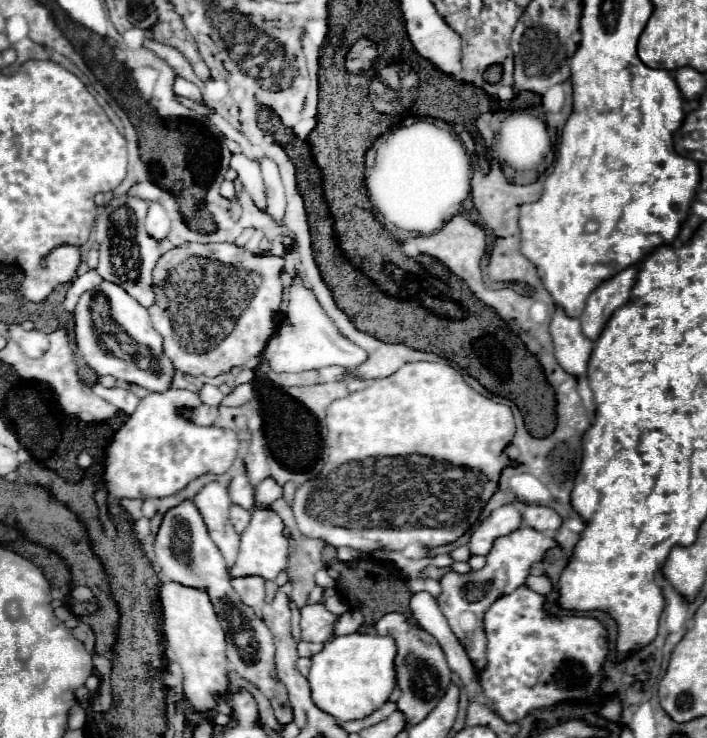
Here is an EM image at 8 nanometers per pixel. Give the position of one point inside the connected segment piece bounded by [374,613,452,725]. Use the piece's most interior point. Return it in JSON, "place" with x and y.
{"place":[422,675]}

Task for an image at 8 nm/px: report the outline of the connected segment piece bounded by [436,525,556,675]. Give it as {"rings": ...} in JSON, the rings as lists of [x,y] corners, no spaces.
{"rings":[[[526,525],[518,527],[514,533],[508,533],[506,537],[494,539],[494,545],[490,553],[486,555],[486,565],[480,571],[470,573],[456,573],[448,571],[442,579],[442,593],[436,597],[444,617],[448,619],[450,629],[458,637],[458,641],[464,645],[466,655],[474,667],[474,671],[480,675],[482,669],[486,669],[486,633],[482,633],[482,613],[502,595],[512,593],[516,587],[520,587],[526,577],[530,575],[530,567],[536,561],[542,561],[546,551],[554,547],[554,539],[550,535],[538,533]]]}

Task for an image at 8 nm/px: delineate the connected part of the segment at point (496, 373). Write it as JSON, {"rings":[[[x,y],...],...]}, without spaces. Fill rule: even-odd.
{"rings":[[[262,107],[258,111],[258,123],[262,131],[272,135],[274,141],[286,149],[288,157],[296,165],[296,183],[298,183],[298,191],[302,193],[304,207],[308,213],[314,259],[318,263],[324,283],[334,295],[336,305],[350,317],[354,327],[364,333],[370,333],[372,337],[378,337],[380,341],[404,343],[412,349],[430,351],[430,353],[446,357],[448,361],[454,361],[458,367],[462,367],[470,377],[474,377],[490,393],[506,397],[512,403],[516,403],[516,407],[520,409],[524,417],[526,429],[530,431],[532,437],[536,439],[548,437],[556,425],[556,411],[554,411],[556,397],[554,397],[552,387],[546,383],[546,377],[544,377],[544,371],[538,359],[526,351],[520,337],[512,333],[510,327],[490,307],[486,307],[486,319],[468,317],[468,321],[462,319],[462,321],[448,323],[446,317],[438,317],[426,311],[424,307],[416,305],[414,301],[400,301],[400,299],[388,297],[380,289],[376,291],[376,285],[362,271],[358,271],[342,255],[342,251],[336,245],[332,219],[330,219],[328,205],[326,205],[324,191],[322,191],[322,175],[312,159],[310,145],[306,141],[300,141],[290,129],[286,129],[282,121],[268,107]]]}

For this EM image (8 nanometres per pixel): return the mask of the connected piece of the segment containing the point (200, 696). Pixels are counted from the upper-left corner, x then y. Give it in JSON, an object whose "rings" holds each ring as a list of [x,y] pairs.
{"rings":[[[174,581],[160,585],[160,605],[164,621],[164,653],[170,661],[178,663],[184,673],[184,695],[192,709],[216,713],[214,693],[228,691],[226,669],[226,631],[224,631],[206,589],[178,585]]]}

